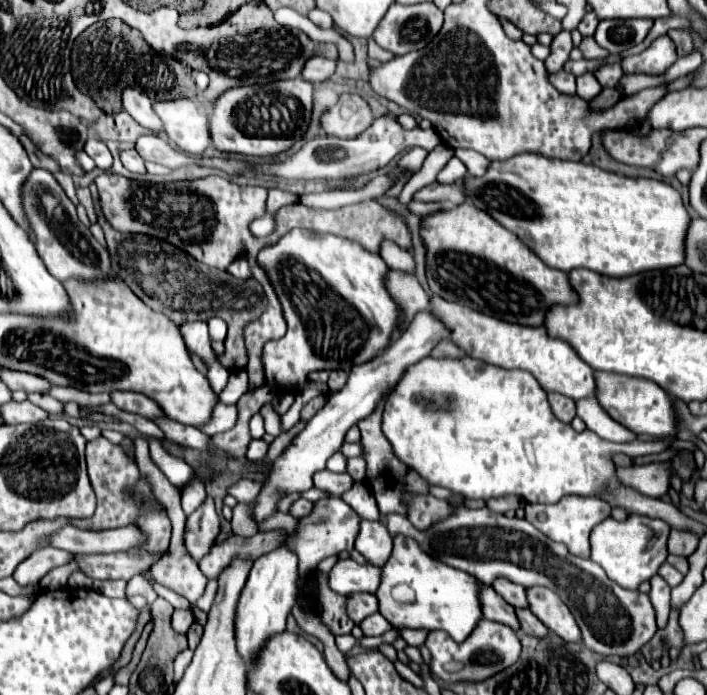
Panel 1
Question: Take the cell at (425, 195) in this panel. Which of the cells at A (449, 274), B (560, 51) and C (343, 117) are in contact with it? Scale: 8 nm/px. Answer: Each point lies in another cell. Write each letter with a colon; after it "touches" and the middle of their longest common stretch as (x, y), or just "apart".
A: touches (453, 204)
B: apart
C: apart

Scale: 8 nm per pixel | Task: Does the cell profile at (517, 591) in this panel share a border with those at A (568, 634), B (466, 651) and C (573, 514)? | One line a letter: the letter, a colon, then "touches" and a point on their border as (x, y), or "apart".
A: touches (526, 598)
B: apart
C: apart

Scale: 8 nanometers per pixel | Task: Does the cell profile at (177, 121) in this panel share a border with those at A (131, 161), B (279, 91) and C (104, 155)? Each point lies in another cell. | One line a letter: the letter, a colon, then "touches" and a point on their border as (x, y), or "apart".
A: apart
B: touches (209, 131)
C: apart

